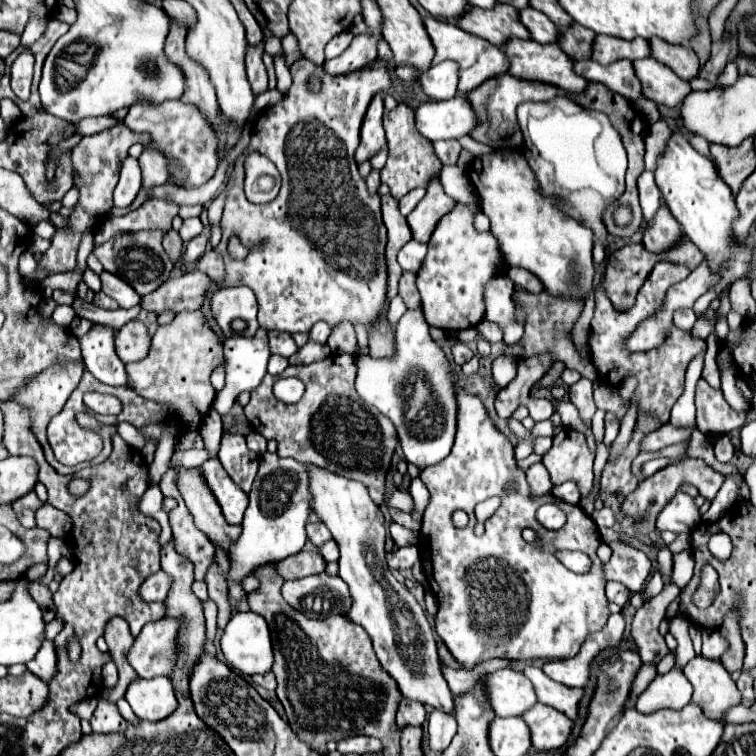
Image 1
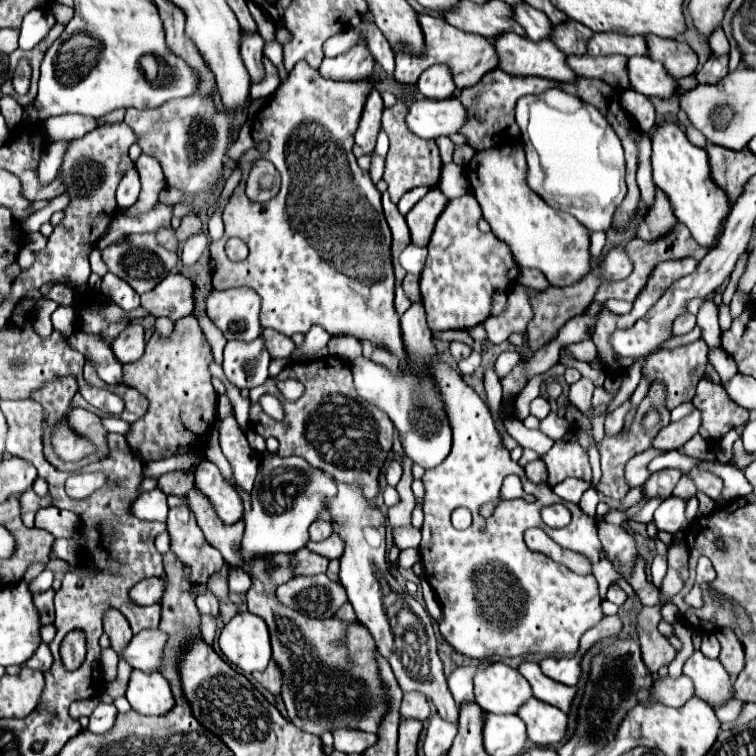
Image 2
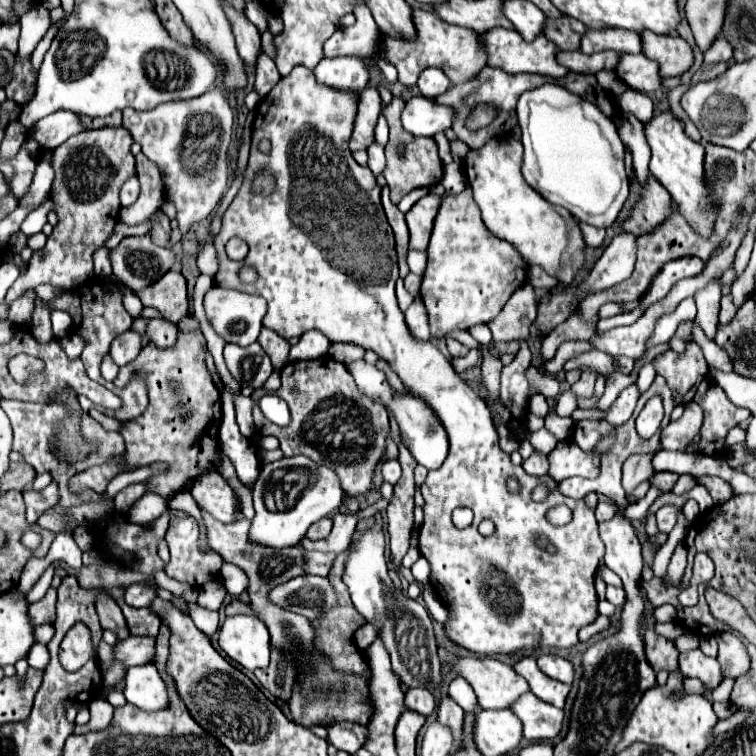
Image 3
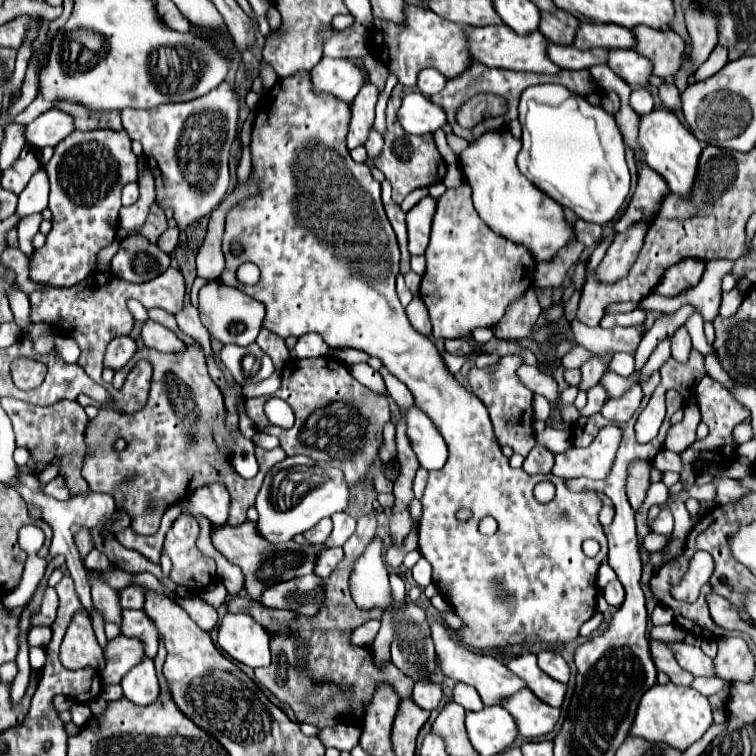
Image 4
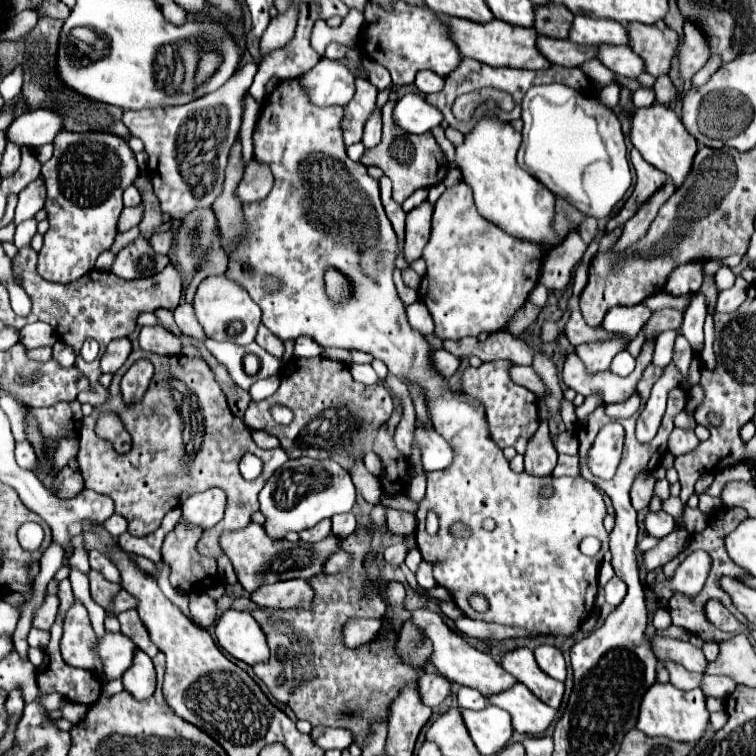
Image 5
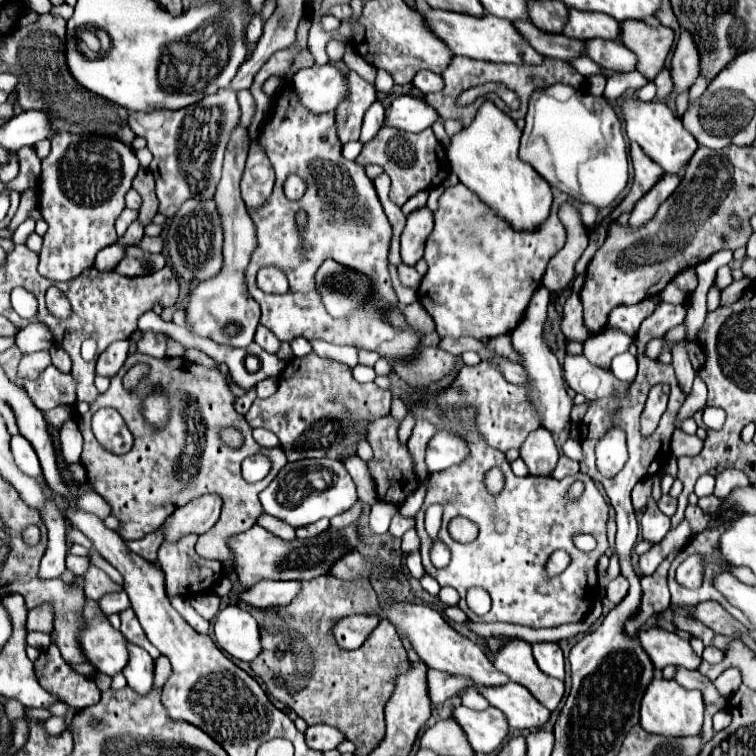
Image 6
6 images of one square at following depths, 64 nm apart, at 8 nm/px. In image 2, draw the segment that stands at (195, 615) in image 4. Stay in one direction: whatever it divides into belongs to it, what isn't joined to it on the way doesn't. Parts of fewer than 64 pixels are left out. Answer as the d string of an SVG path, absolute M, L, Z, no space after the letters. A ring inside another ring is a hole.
M200 614L200 632L202 632L202 638L212 646L212 640L216 634L216 616Z

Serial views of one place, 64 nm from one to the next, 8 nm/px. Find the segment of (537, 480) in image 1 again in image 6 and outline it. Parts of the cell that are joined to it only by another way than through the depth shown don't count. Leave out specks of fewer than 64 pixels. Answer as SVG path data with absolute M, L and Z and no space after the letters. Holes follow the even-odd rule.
M544 427L530 432L520 448L520 457L526 462L532 476L550 476L560 457L552 434Z

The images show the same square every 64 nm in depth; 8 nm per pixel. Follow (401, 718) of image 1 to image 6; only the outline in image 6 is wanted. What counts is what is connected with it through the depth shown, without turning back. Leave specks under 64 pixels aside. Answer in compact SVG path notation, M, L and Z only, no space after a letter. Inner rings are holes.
M442 670L428 672L428 694L434 704L444 702L444 700L452 698L454 694L458 694L460 690L466 690L470 686L474 686L474 684L466 676L452 676Z

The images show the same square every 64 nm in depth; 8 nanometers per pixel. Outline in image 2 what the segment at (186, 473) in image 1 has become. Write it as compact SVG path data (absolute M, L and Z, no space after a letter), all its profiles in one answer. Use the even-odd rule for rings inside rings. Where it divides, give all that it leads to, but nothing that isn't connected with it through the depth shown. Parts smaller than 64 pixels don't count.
M194 490L188 492L190 510L194 512L198 526L202 528L208 544L212 544L224 560L232 566L242 568L252 578L252 586L248 590L248 610L260 616L272 640L274 660L282 666L284 672L284 704L288 710L288 718L294 726L304 732L320 736L322 732L332 732L342 726L366 730L378 728L384 712L386 712L386 694L378 678L378 666L374 662L374 640L370 632L362 624L344 624L336 618L308 618L290 610L288 606L280 606L274 592L280 584L292 580L294 576L294 554L266 554L252 560L242 560L240 540L244 536L244 522L236 522L226 526L212 506L204 500L204 496L196 496ZM336 640L342 640L342 646L336 646ZM350 658L350 660L348 660Z

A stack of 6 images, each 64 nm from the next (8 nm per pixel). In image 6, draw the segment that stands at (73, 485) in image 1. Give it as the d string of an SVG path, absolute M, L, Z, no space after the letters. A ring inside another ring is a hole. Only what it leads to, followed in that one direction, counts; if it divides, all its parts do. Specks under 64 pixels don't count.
M134 352L126 358L120 372L110 380L110 388L90 404L90 410L84 416L80 416L78 424L84 436L82 462L88 472L88 482L104 500L108 500L112 516L116 516L122 522L118 534L124 540L140 540L142 536L156 532L164 524L166 516L174 512L174 508L180 508L204 494L218 494L222 498L220 520L218 524L214 524L210 532L198 538L196 552L204 558L234 564L228 540L252 528L256 520L264 514L258 494L274 480L274 476L286 464L282 448L264 448L256 444L256 440L252 438L252 426L246 422L242 414L234 410L234 400L236 396L230 390L228 378L220 370L196 366L184 358L158 360ZM138 362L148 364L150 372L138 382L134 390L126 390L122 378ZM148 384L168 384L168 388L172 388L174 412L164 432L152 432L152 428L148 428L148 424L140 420L140 400L144 398L144 392L148 392ZM98 406L112 406L122 414L126 426L134 436L134 446L130 452L116 456L98 444L90 428L90 418ZM226 426L236 426L238 430L242 430L244 446L240 450L226 448L220 442L218 432ZM260 452L272 460L272 472L268 478L264 478L264 482L248 484L240 474L240 464L246 456Z

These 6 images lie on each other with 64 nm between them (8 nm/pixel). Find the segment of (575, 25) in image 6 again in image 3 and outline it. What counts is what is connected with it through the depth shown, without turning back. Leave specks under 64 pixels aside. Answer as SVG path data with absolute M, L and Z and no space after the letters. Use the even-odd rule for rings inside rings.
M602 28L602 30L588 30L582 36L580 52L594 54L600 50L616 50L618 54L632 52L638 54L642 50L642 40L638 32L628 32L620 28Z

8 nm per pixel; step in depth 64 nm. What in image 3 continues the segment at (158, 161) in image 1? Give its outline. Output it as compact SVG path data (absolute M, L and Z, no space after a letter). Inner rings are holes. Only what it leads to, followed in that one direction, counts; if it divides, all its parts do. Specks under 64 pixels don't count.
M142 152L136 156L136 176L140 180L140 196L132 206L120 208L120 214L118 214L118 218L128 226L146 222L150 214L158 210L164 202L160 170Z

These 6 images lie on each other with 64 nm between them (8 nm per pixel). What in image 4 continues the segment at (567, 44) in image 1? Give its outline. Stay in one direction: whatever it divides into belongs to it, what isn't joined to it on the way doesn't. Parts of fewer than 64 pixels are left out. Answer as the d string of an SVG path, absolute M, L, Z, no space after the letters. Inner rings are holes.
M560 8L556 12L540 14L538 30L546 36L546 40L554 44L572 44L576 28L578 28L578 20L570 12L564 12Z

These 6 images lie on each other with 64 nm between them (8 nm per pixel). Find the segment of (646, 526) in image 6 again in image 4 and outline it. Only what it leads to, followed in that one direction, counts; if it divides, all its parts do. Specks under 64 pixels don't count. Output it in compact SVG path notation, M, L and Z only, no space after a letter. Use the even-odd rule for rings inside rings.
M662 508L660 514L658 514L658 518L652 522L650 528L652 528L652 532L656 532L656 534L670 536L670 534L672 534L672 528L674 528L674 518L672 518L670 510L668 510L668 508Z

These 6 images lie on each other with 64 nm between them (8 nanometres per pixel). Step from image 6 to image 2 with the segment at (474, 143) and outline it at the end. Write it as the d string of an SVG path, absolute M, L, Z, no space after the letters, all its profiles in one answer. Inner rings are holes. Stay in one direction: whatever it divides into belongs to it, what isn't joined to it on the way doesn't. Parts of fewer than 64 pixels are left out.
M510 144L510 146L492 146L488 150L476 152L467 170L467 177L482 208L484 220L490 224L492 232L496 238L504 240L510 248L512 254L516 256L516 262L522 268L538 268L544 272L544 276L550 280L552 286L570 286L580 282L588 272L590 272L590 240L588 240L588 230L576 222L568 212L552 210L536 192L532 192L526 184L526 158L524 158L524 148L520 144Z

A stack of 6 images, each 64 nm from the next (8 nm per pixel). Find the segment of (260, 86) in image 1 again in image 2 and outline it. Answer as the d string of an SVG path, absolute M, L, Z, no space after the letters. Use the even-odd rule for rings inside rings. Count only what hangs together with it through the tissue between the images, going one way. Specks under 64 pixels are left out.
M244 28L240 30L240 54L252 82L260 82L264 76L262 46L264 46L264 40L256 30L244 30Z

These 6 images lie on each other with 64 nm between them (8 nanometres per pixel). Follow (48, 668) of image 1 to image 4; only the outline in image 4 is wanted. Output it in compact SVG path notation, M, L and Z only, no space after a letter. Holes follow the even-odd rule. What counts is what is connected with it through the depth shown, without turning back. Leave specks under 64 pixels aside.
M30 648L30 666L34 670L40 670L44 666L44 662L46 662L44 648Z

